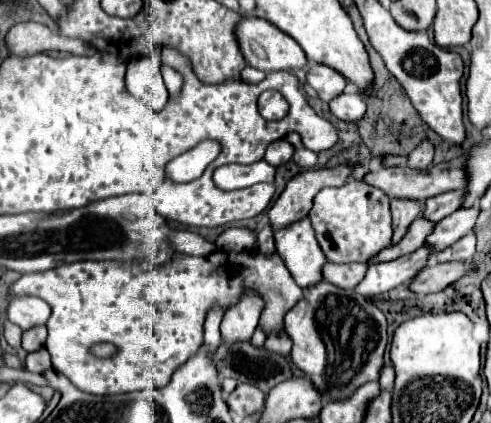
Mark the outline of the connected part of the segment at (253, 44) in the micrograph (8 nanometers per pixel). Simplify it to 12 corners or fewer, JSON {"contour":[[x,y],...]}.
{"contour":[[264,18],[236,24],[256,70],[306,70],[306,54]]}

